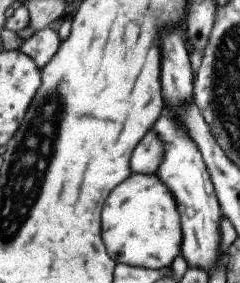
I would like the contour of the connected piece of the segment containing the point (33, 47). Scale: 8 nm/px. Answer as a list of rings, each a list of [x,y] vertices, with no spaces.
[[[49,26],[27,34],[27,40],[21,46],[20,51],[30,56],[35,64],[42,69],[58,51],[59,45],[57,27]]]

